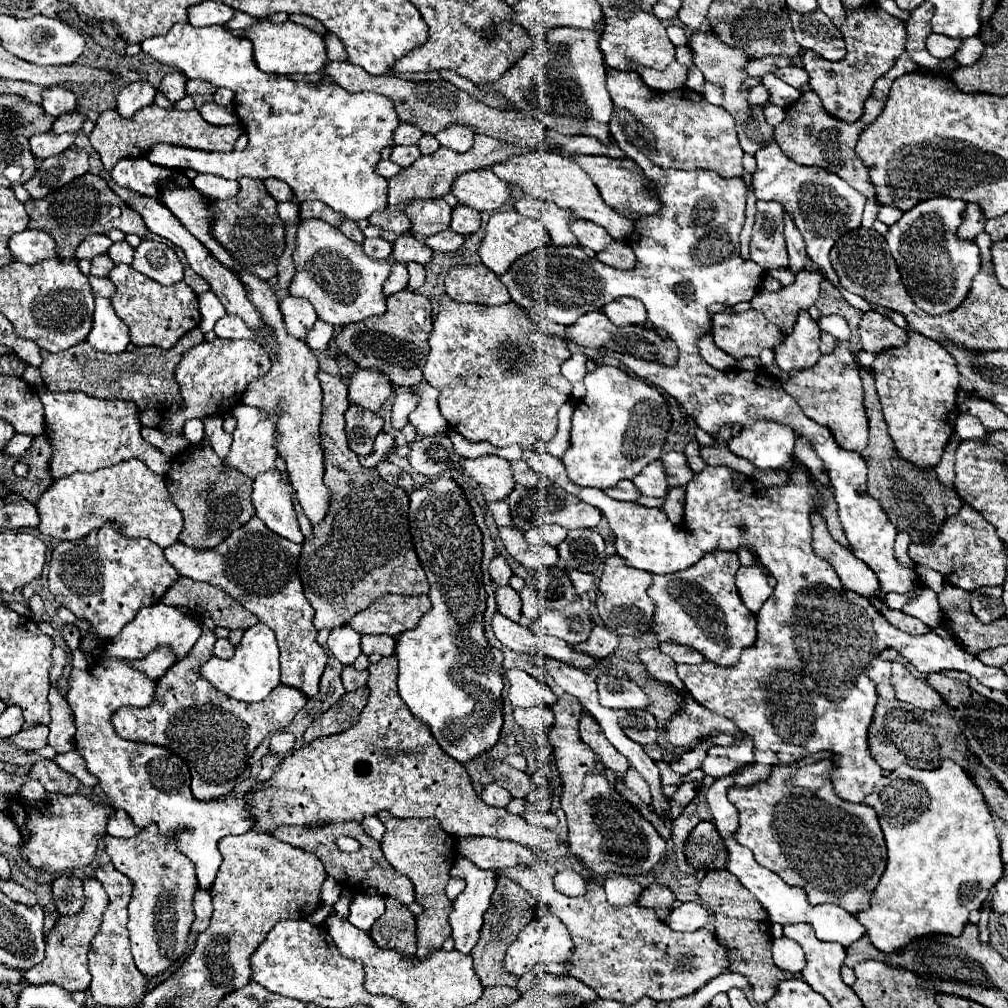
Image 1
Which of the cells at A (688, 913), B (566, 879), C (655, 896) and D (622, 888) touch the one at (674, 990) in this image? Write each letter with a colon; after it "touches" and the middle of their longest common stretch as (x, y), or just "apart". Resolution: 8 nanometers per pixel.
A: touches (680, 931)
B: touches (577, 894)
C: touches (651, 909)
D: touches (611, 902)

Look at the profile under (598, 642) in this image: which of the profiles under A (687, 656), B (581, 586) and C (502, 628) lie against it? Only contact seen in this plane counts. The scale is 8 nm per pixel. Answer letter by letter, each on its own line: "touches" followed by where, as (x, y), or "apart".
A: apart
B: apart
C: touches (587, 656)

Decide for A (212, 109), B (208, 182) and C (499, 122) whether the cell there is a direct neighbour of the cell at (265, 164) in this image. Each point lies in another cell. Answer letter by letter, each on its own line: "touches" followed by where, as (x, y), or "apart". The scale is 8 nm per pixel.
A: touches (236, 113)
B: touches (218, 176)
C: touches (368, 91)

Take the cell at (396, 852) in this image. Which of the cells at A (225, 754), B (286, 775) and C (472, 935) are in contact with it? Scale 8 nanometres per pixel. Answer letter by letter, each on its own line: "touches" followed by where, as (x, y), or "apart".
A: apart
B: touches (418, 817)
C: touches (448, 919)

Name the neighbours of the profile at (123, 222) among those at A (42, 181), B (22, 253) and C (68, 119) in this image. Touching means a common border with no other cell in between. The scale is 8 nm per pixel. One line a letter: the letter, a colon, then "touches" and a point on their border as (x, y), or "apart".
A: touches (60, 187)
B: touches (48, 234)
C: apart

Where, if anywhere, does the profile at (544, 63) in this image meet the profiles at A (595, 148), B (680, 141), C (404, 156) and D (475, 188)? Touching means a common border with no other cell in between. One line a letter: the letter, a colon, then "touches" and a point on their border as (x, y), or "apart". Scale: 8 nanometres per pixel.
A: touches (579, 134)
B: touches (608, 89)
C: apart
D: apart

